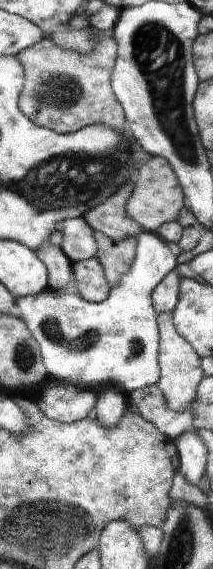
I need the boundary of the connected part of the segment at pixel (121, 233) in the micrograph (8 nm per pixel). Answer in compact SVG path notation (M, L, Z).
M134 181L125 185L106 202L93 207L82 217L90 224L94 231L109 236L115 242L124 242L129 238L136 238L144 232L143 227L133 220L127 211L127 203L133 195Z

